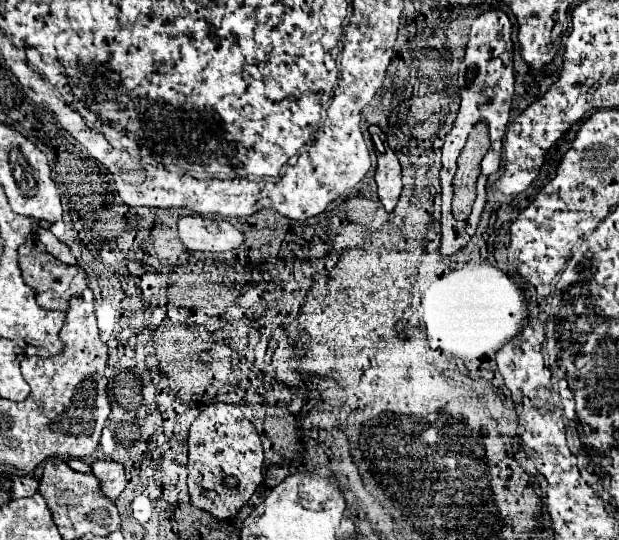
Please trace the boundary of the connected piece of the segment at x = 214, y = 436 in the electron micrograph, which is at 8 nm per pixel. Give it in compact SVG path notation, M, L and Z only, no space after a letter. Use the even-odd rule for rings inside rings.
M210 404L202 410L202 414L192 422L190 436L188 436L188 488L190 488L190 504L196 508L202 508L210 512L218 520L228 520L240 512L244 504L248 504L250 496L262 482L262 464L264 464L264 452L260 436L254 428L254 424L246 418L246 410L232 404ZM228 476L238 478L238 486L228 488L224 480Z

